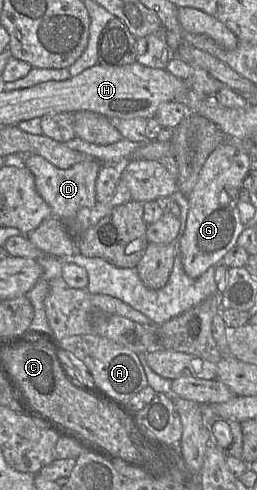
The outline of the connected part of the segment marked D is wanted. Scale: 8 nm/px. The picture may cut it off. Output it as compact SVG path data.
M23 154L24 166L32 173L35 179L35 188L38 194L48 204L51 214L60 219L67 219L83 207L92 208L96 205L96 180L101 166L97 160L86 160L73 165L68 169L60 169L36 154Z

